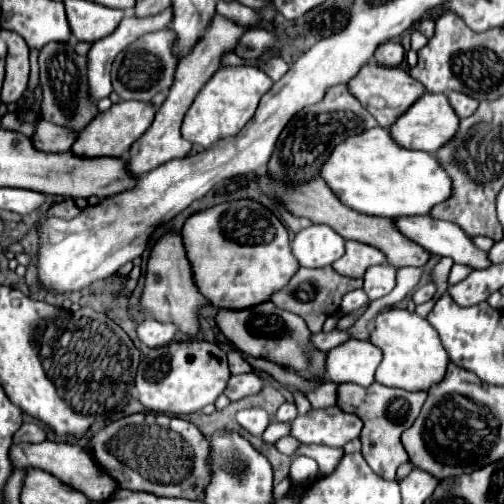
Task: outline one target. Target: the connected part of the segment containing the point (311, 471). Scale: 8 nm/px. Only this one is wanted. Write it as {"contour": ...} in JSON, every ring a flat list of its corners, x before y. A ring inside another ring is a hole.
{"contour":[[299,456,291,464,291,480,293,482,305,482,305,484,313,482,317,472,319,472,317,462,313,458,307,458,307,456]]}

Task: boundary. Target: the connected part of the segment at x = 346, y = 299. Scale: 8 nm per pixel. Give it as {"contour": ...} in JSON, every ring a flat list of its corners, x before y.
{"contour":[[357,288,357,290,351,290,351,292,347,292,345,296,343,296,343,300,341,300,341,312,353,312,353,310,357,310,359,306,363,306,367,302,367,294,361,290,361,288]]}

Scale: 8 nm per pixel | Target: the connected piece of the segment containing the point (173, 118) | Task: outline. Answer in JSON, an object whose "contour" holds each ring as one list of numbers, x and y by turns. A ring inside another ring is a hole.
{"contour":[[215,14,211,26,207,28,203,40,197,42,195,50,183,58,183,62,177,64,177,72,175,72,175,82,167,94,167,100,161,104,161,108,155,114,155,120,151,124,151,128,131,146,129,150,129,160,127,160,127,168,131,170,133,176,141,176,147,174,151,170,155,170,157,166,161,166,163,162,175,160,175,158,183,158,189,154,191,144,181,136,181,124,183,124,183,116,187,114,189,106,193,104,197,92,201,90,201,86,211,78,211,74,219,68,219,60,223,56,223,52,233,50,237,46,237,40,241,38,245,30,235,26,231,20]]}

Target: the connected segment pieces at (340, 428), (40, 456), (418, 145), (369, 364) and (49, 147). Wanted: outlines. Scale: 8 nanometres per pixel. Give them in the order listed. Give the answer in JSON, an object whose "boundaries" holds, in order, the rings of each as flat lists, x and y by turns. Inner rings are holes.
{"boundaries":[[[331,406,331,408,311,408,307,414,299,414,293,422,291,422,291,436,297,438,303,444,325,444,325,446,335,446,335,448,343,448,349,440,357,438,359,432,363,428,363,422,359,420,359,416,355,414,347,414,343,412,339,406]],[[49,440,39,442,39,444,15,444,9,450,9,458,11,458,15,468,25,468,25,466,27,468,41,468,41,470,57,476,65,484,77,488,79,492,83,492,85,496,89,496,95,502,105,502,119,488,119,484,103,468,97,466,93,456,85,448,81,448,77,444,49,442]],[[423,94,401,118,395,120,395,124,389,130,391,130,391,136,395,136,399,144,403,144,403,148,435,154,439,148,443,148,443,144,451,140,451,136,455,136,457,128,459,128,459,116,455,116,455,110,451,108,447,96]],[[347,340,327,352,327,378,369,386,383,354,369,340]],[[39,120,35,122,35,132,31,136,31,142,35,142,35,148,45,152,67,152,71,150,75,136,77,134,69,132,67,128,61,128,47,120]]]}

